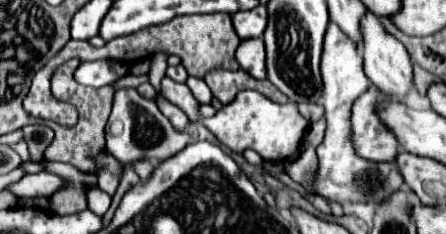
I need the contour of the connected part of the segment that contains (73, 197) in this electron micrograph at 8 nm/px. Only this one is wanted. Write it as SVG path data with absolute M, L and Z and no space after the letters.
M42 162L46 172L52 172L60 178L64 178L64 186L50 198L50 208L56 214L74 214L88 208L86 194L90 188L98 184L96 174L90 172L78 172L74 166L60 164L60 162Z

